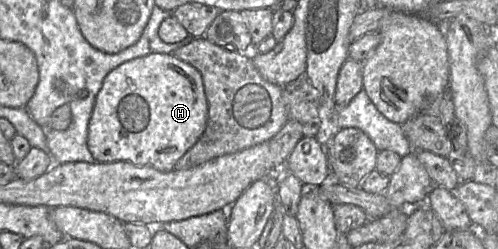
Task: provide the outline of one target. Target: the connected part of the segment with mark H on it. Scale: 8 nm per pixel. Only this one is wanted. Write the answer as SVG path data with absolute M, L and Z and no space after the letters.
M153 53L125 62L107 74L96 96L87 145L94 159L100 163L125 161L168 172L198 142L207 120L208 102L199 71L174 54Z

